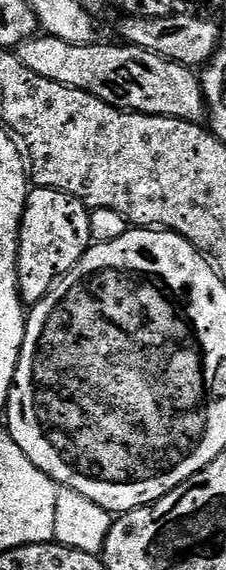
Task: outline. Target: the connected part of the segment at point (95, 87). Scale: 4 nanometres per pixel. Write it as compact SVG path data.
M39 34L19 45L17 55L22 64L33 70L33 74L41 74L41 78L49 78L49 82L61 82L70 88L85 90L107 104L123 109L124 112L144 112L147 116L168 116L196 122L202 121L208 115L207 99L203 97L202 79L196 73L194 76L191 73L194 71L188 65L167 60L144 48L134 48L131 44L114 43L96 42L85 46L73 46L73 42L61 42L61 38Z

